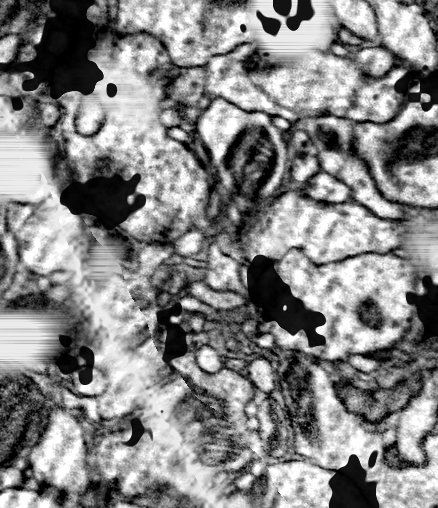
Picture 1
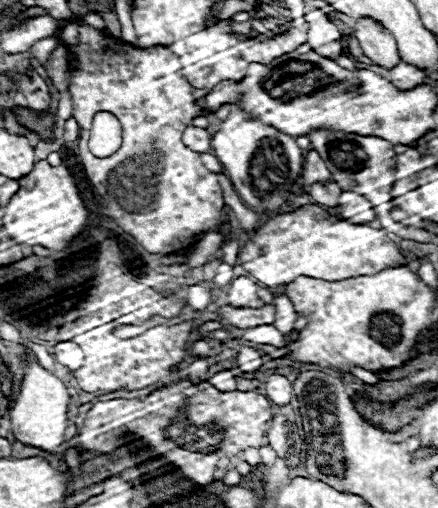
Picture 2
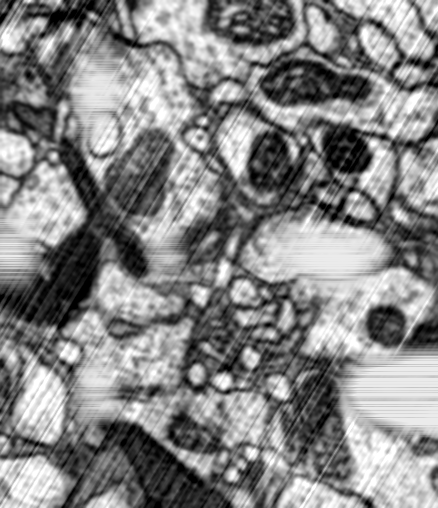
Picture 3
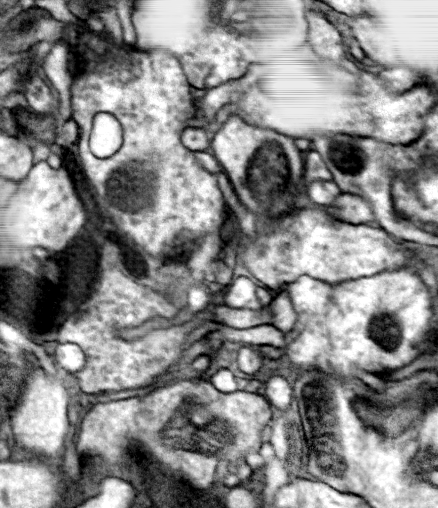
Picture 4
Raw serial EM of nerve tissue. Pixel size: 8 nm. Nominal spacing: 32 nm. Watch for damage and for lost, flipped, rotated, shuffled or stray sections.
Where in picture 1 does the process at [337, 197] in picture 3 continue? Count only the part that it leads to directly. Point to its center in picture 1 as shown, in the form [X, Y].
[304, 167]

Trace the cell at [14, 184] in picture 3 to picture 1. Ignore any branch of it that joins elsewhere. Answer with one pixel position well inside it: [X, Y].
[17, 214]

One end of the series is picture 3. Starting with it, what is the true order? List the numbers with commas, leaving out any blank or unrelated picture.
3, 2, 4, 1

